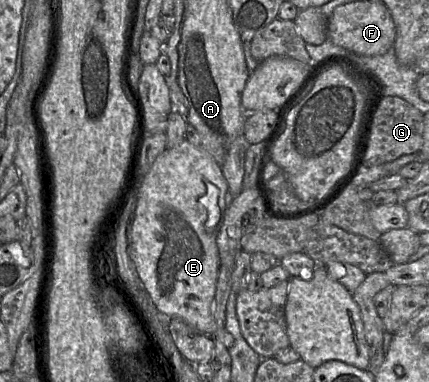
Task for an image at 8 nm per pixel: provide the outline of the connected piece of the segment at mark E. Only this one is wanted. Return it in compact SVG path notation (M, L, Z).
M186 139L178 146L164 150L136 189L137 204L129 255L137 273L158 310L169 317L181 318L207 335L213 335L217 330L213 318L213 299L220 266L216 238L226 210L225 196L228 191L221 166Z

